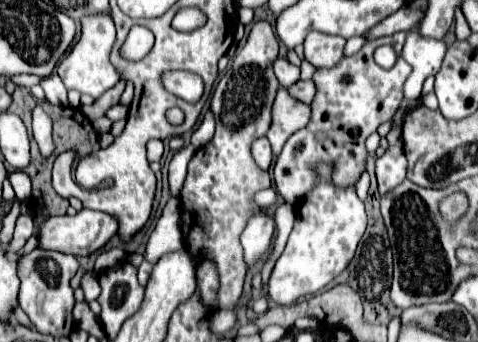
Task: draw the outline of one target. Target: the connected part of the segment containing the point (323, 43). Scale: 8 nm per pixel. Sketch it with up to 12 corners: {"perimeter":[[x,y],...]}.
{"perimeter":[[321,32],[305,38],[305,58],[317,68],[335,68],[345,38]]}

